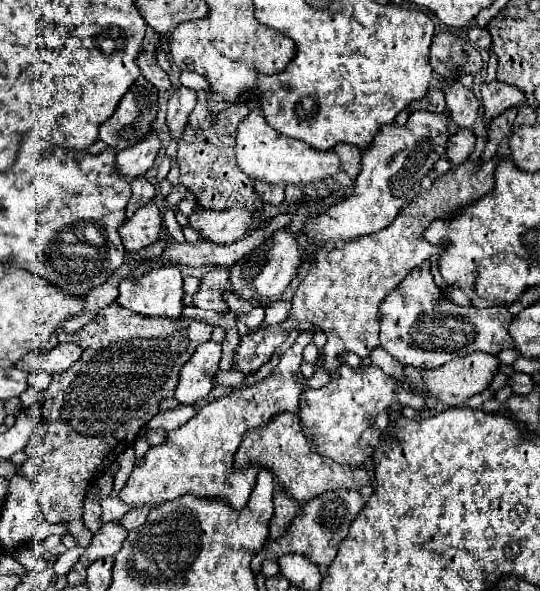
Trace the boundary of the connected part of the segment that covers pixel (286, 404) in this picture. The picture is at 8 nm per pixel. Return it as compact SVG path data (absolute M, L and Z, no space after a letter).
M311 330L301 332L265 380L209 402L187 424L169 432L163 444L151 446L143 458L143 464L135 466L127 478L127 484L121 490L121 500L129 506L147 504L153 508L191 492L197 496L221 496L237 510L245 506L255 486L259 466L251 464L247 468L235 468L233 454L237 452L247 428L263 426L279 412L299 412L299 396L305 390L305 378L299 376L301 354L303 348L313 342L313 334L315 332Z

